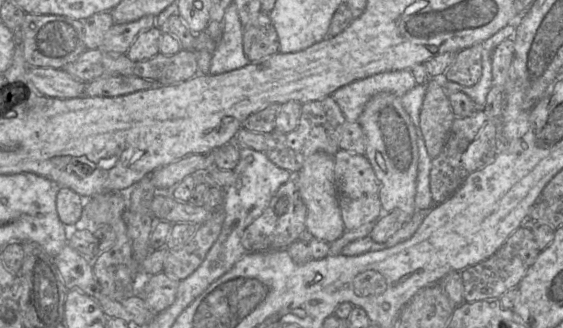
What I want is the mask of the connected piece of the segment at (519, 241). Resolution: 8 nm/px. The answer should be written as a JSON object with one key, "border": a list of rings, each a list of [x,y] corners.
{"border":[[[520,226],[507,238],[495,254],[460,272],[463,282],[464,301],[474,302],[499,299],[506,291],[518,286],[539,253],[540,250],[532,230],[528,227]]]}

